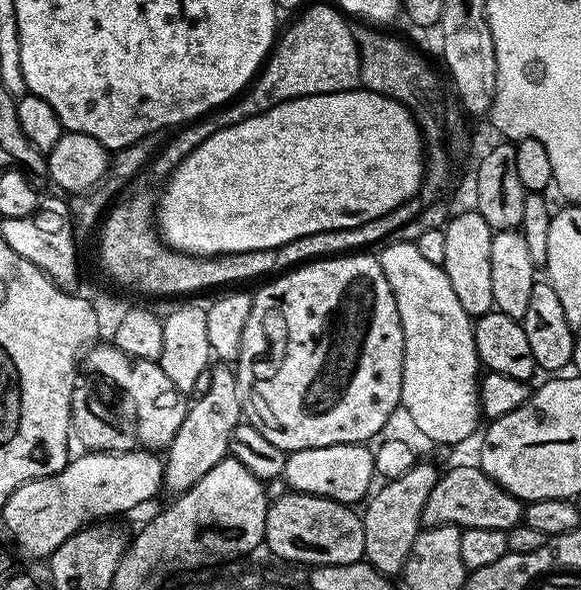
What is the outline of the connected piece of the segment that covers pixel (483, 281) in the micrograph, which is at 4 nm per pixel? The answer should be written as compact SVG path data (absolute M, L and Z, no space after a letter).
M475 209L464 211L461 215L453 214L443 228L443 233L446 237L446 261L443 268L446 277L450 277L450 289L454 289L454 294L458 296L462 309L466 309L466 313L473 317L493 310L494 288L490 278L490 245L494 232L490 225L486 225L486 217L482 217Z

